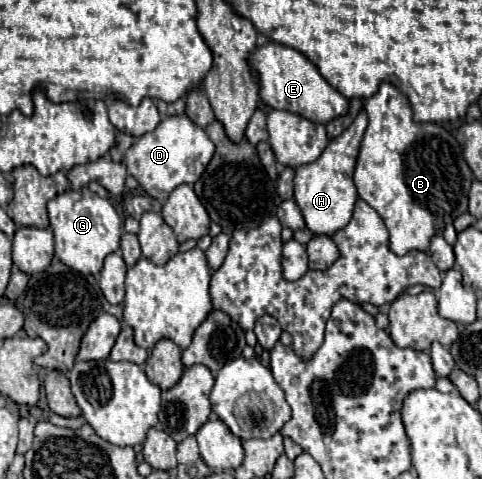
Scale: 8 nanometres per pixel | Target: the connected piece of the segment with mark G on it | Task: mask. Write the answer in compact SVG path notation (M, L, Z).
M89 188L65 190L47 204L49 228L55 236L55 254L65 266L77 270L79 274L99 276L103 260L107 254L119 250L119 240L123 232L123 220L115 212L109 200L99 198Z

